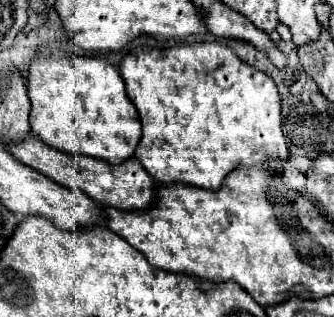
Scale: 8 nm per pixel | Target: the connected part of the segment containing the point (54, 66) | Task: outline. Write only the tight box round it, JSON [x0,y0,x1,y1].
[26,51,142,165]

